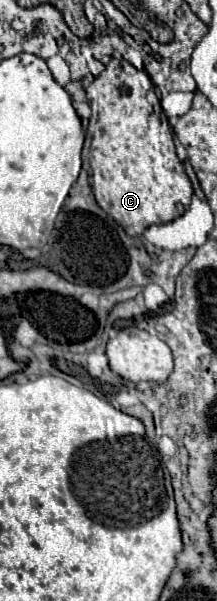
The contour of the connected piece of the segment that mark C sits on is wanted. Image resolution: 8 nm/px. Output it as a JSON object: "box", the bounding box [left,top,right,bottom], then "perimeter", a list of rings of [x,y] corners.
{"box":[86,55,193,237],"perimeter":[[[113,55],[105,71],[87,87],[93,117],[86,129],[93,193],[99,207],[109,213],[131,237],[143,235],[153,223],[169,223],[185,213],[193,187],[175,153],[173,135],[159,104],[153,107],[141,89],[139,71],[121,55]]]}

